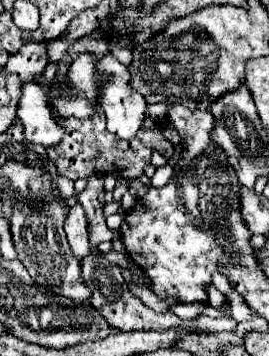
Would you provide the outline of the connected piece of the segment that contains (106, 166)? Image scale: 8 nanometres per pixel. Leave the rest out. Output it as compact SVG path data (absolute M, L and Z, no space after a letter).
M97 111L88 118L79 119L77 117L67 117L67 119L57 119L57 123L65 129L65 137L57 147L47 149L47 155L51 163L55 163L59 175L69 177L69 179L79 179L91 175L93 169L99 169L101 173L123 177L123 179L137 179L145 173L145 165L151 163L153 151L159 151L167 159L173 155L173 145L161 135L159 127L143 125L135 139L131 141L113 141L113 137L105 129L105 119L103 113Z

